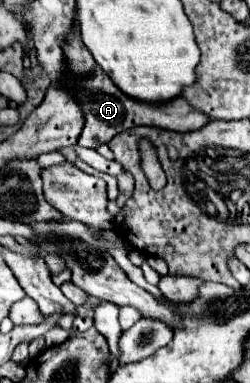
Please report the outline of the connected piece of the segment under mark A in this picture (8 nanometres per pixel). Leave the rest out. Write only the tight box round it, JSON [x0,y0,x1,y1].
[72,67,212,149]

